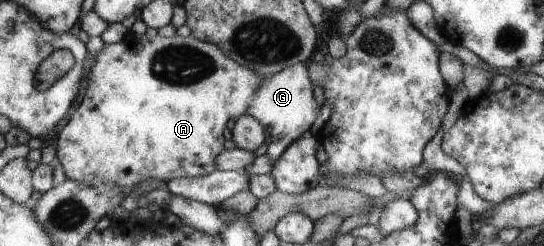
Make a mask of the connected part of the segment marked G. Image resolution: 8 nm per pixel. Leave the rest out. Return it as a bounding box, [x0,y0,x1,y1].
[248,63,319,166]

